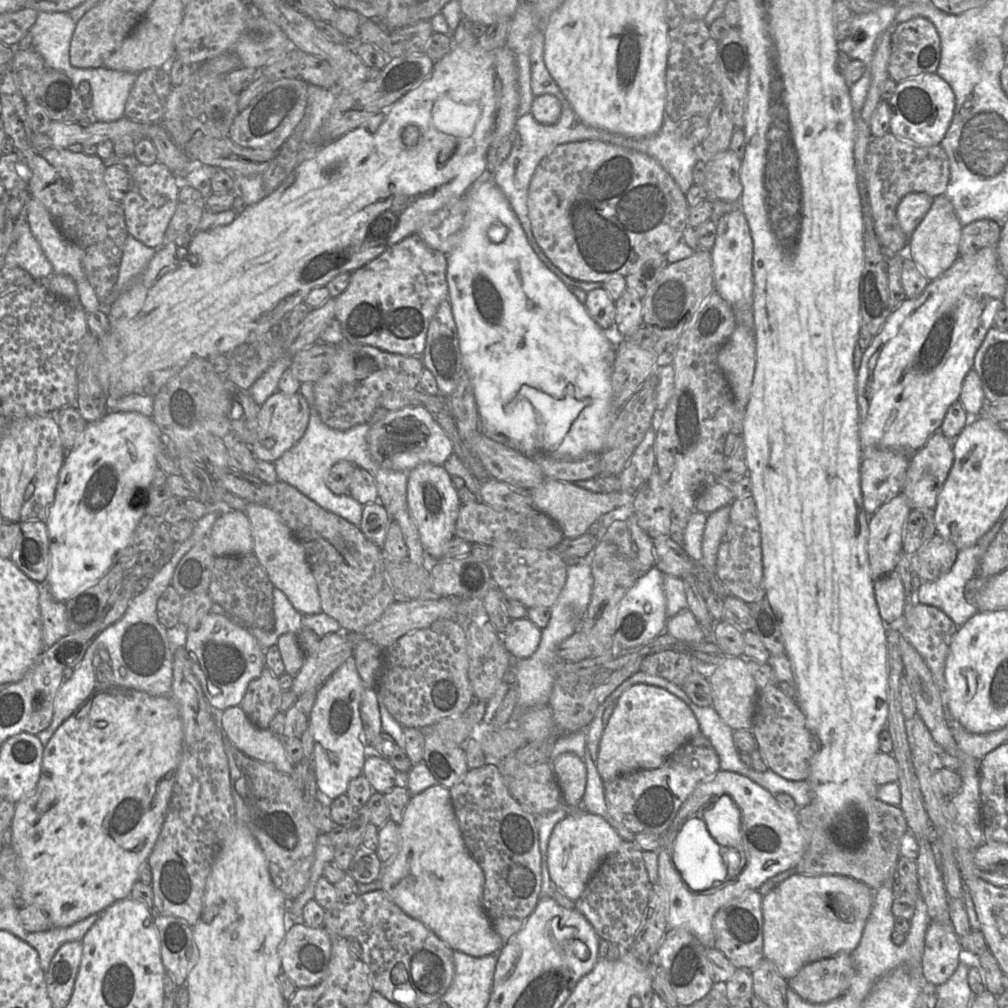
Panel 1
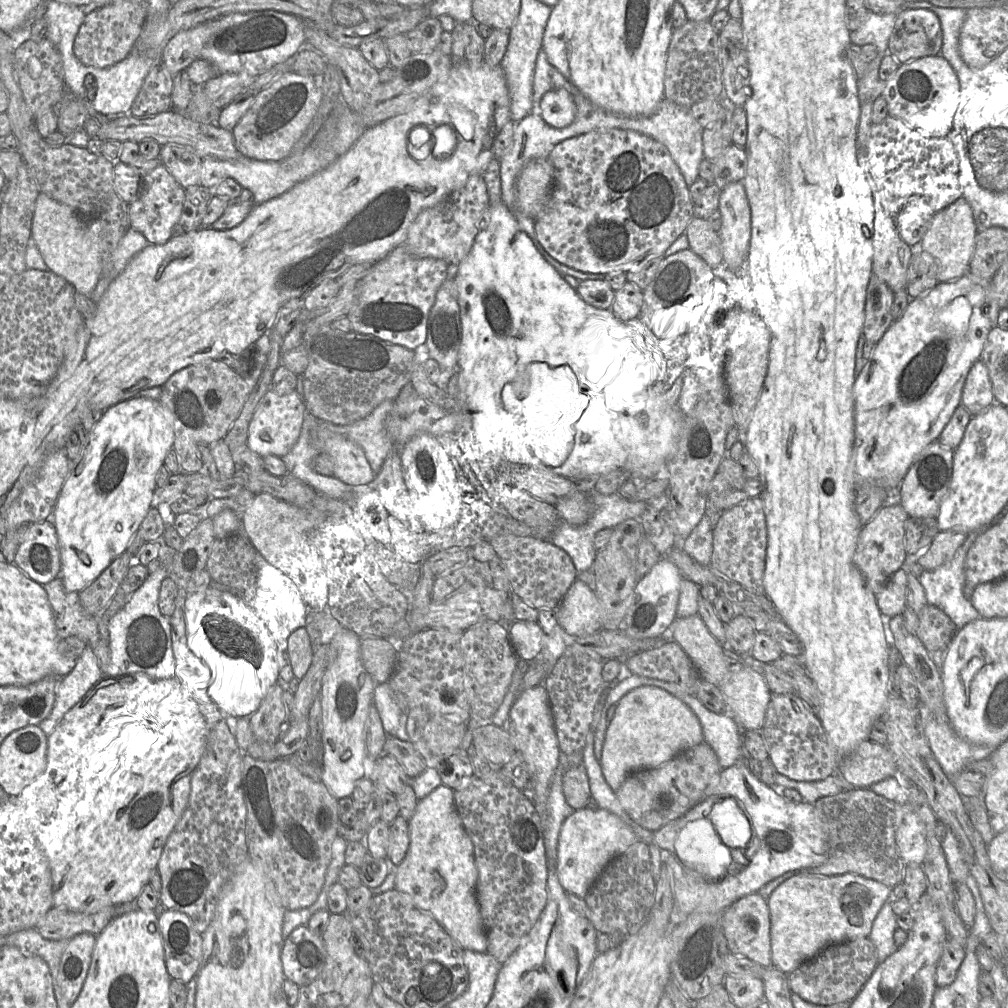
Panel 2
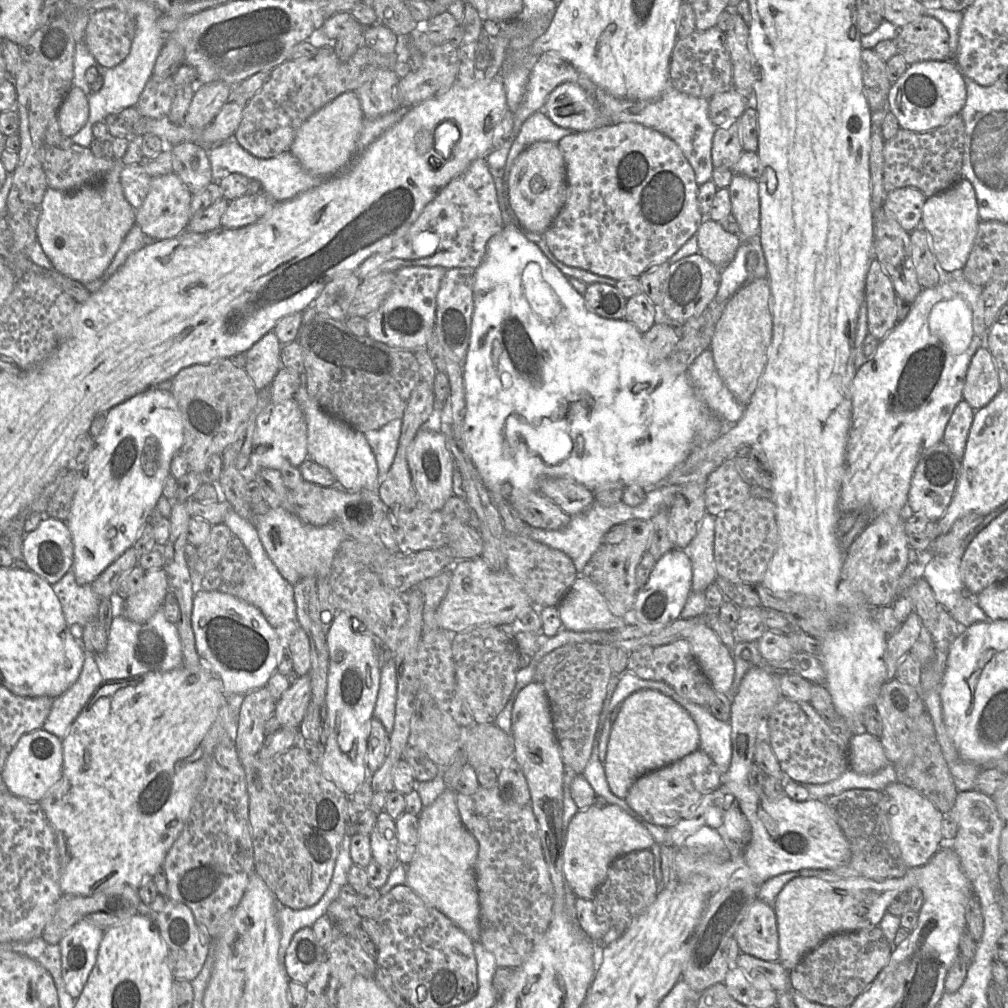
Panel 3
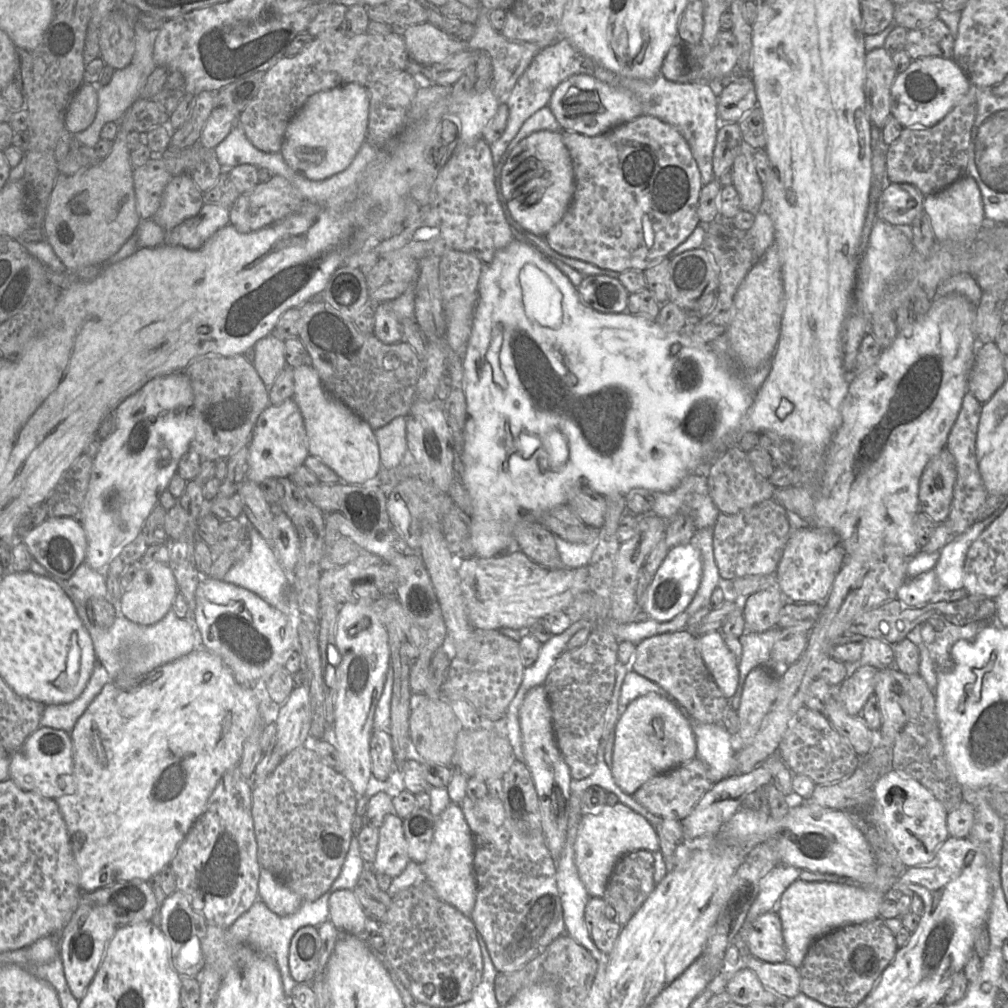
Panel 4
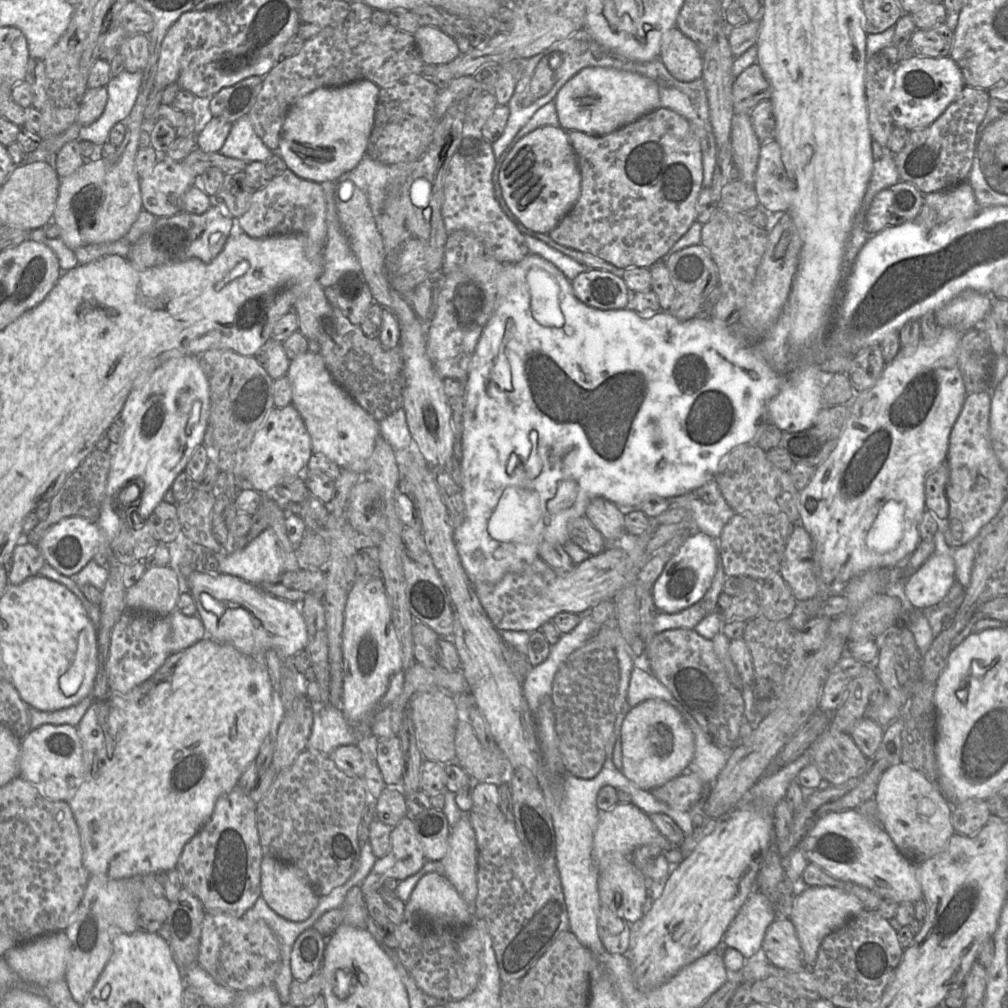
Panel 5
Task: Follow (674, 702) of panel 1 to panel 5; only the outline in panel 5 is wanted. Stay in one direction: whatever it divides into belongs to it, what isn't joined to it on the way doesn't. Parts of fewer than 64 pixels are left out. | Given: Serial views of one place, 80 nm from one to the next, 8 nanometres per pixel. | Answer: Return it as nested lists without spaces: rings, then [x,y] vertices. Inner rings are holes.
[[[648,699],[632,707],[621,726],[622,774],[638,788],[651,791],[680,775],[695,752],[693,732],[679,711],[661,699]]]

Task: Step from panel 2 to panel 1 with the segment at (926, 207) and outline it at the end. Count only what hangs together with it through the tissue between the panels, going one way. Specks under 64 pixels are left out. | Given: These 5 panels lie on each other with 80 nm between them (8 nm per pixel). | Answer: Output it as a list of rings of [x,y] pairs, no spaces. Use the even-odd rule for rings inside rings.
[[[910,193],[898,204],[896,216],[902,231],[910,237],[913,231],[923,221],[934,198],[926,193]]]

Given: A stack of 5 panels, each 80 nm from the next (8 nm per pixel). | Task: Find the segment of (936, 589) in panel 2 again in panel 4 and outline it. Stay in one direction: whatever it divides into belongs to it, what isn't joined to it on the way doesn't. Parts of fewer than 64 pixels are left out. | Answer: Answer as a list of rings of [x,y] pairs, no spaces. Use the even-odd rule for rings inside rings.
[[[986,521],[973,523],[964,533],[951,536],[939,551],[934,567],[939,585],[945,592],[964,588],[964,562],[971,544],[990,525]]]

